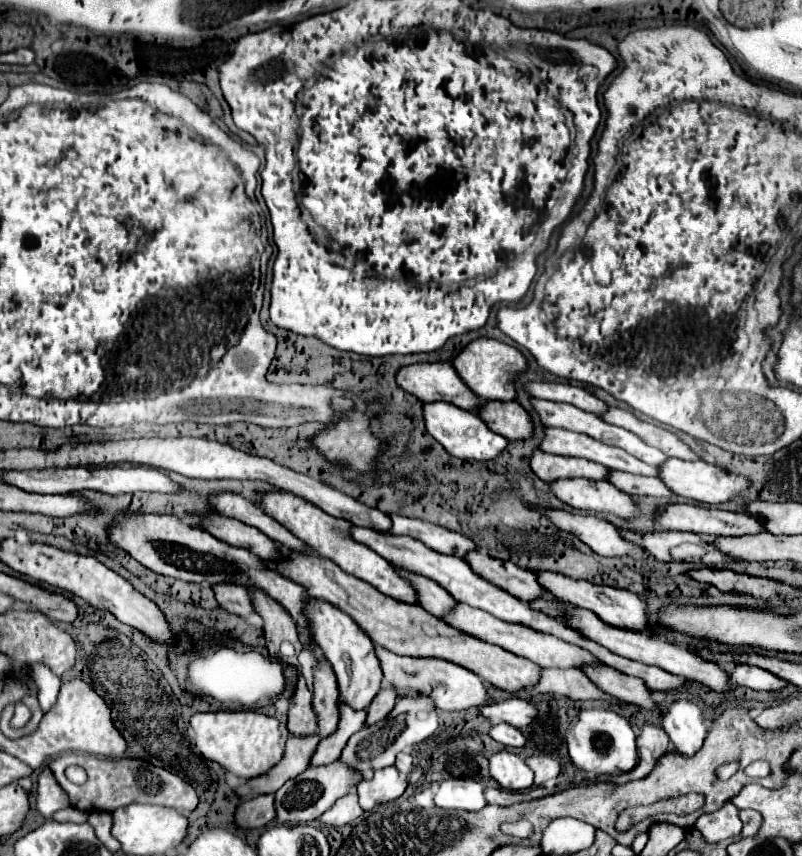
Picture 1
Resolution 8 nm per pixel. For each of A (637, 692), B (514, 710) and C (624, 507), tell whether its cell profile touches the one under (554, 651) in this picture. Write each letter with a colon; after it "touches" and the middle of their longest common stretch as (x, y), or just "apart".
A: touches (588, 663)
B: apart
C: apart

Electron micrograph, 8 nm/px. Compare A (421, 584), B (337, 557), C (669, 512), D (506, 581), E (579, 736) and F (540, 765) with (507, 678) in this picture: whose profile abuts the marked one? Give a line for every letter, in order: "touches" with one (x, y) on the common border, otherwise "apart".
A: touches (430, 613)
B: touches (364, 580)
C: apart
D: apart
E: apart
F: apart

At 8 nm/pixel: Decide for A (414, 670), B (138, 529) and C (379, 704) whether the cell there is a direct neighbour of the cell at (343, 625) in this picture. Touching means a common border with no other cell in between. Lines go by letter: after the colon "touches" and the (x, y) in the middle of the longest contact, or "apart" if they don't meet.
A: touches (379, 663)
B: touches (310, 624)
C: touches (374, 697)

